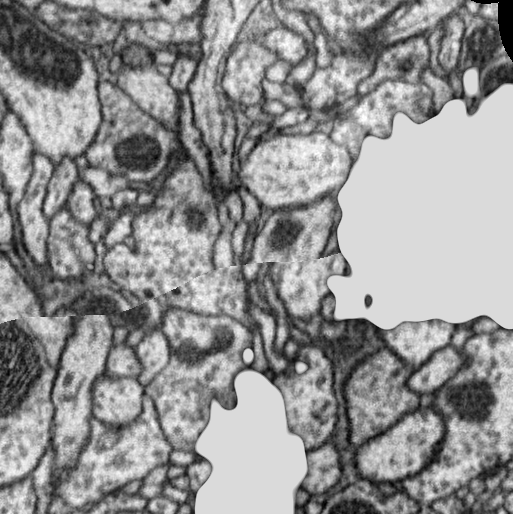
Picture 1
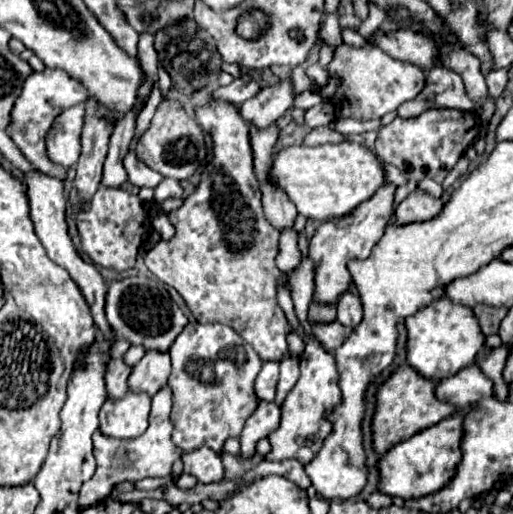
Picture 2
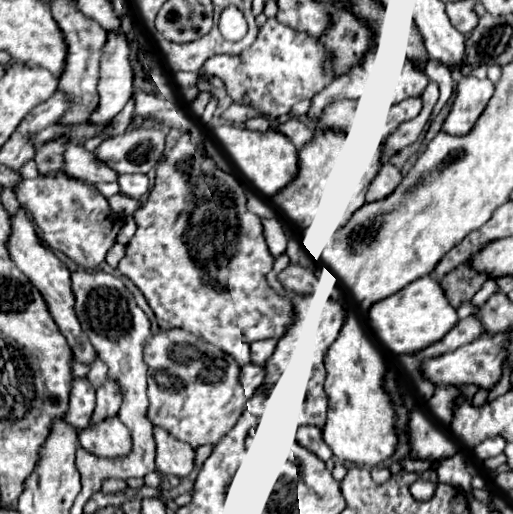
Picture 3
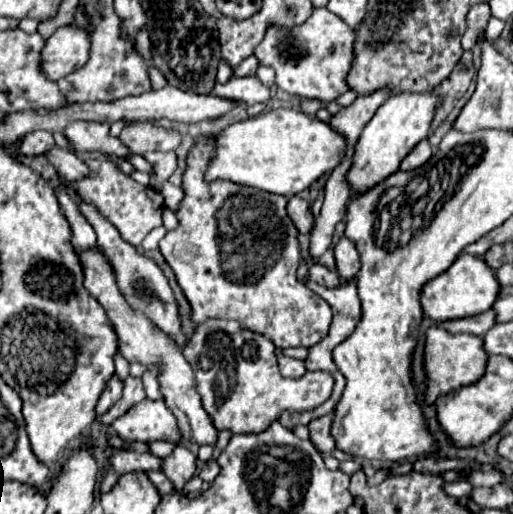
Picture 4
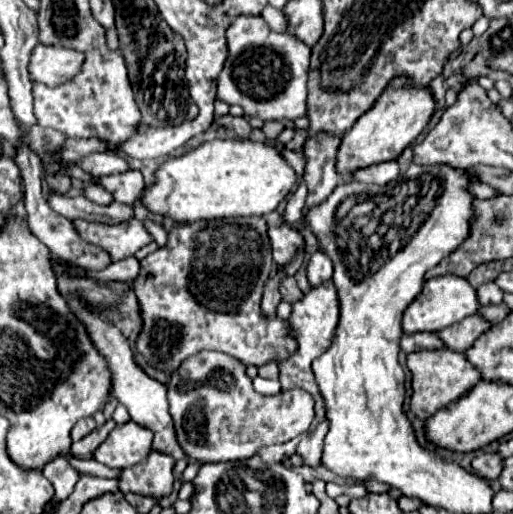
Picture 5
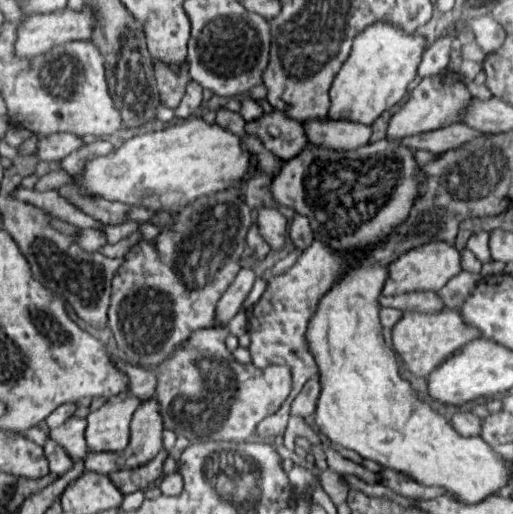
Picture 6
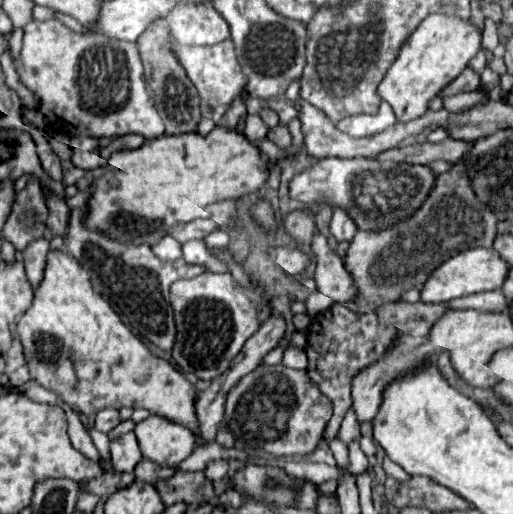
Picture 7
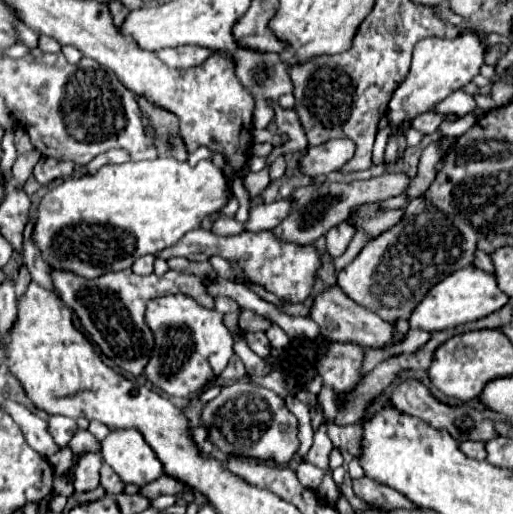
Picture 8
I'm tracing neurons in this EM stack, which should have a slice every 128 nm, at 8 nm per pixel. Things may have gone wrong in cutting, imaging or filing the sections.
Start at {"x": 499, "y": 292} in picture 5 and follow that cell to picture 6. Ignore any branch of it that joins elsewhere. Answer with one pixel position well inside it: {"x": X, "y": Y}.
{"x": 471, "y": 262}

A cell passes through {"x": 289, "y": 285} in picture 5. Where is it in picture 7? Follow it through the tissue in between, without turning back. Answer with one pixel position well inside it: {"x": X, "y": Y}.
{"x": 299, "y": 226}

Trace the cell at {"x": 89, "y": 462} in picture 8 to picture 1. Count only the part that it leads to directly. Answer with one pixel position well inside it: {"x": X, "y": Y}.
{"x": 155, "y": 350}

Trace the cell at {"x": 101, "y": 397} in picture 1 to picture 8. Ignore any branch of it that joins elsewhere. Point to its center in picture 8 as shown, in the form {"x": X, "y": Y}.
{"x": 125, "y": 451}

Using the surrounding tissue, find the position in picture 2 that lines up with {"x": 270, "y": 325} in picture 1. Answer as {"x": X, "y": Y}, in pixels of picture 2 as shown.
{"x": 281, "y": 334}

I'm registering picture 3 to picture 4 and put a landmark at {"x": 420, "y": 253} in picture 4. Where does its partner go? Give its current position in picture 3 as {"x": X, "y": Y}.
{"x": 378, "y": 275}

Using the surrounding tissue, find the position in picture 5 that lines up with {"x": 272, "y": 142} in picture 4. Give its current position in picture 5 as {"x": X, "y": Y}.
{"x": 244, "y": 164}

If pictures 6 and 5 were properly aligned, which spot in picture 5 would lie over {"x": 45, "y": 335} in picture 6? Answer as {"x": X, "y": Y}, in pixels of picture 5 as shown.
{"x": 65, "y": 354}

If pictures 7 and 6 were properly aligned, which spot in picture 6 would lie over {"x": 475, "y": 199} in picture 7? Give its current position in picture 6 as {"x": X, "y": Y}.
{"x": 438, "y": 191}

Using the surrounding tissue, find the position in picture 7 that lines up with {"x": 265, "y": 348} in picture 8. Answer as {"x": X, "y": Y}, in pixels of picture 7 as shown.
{"x": 298, "y": 333}

